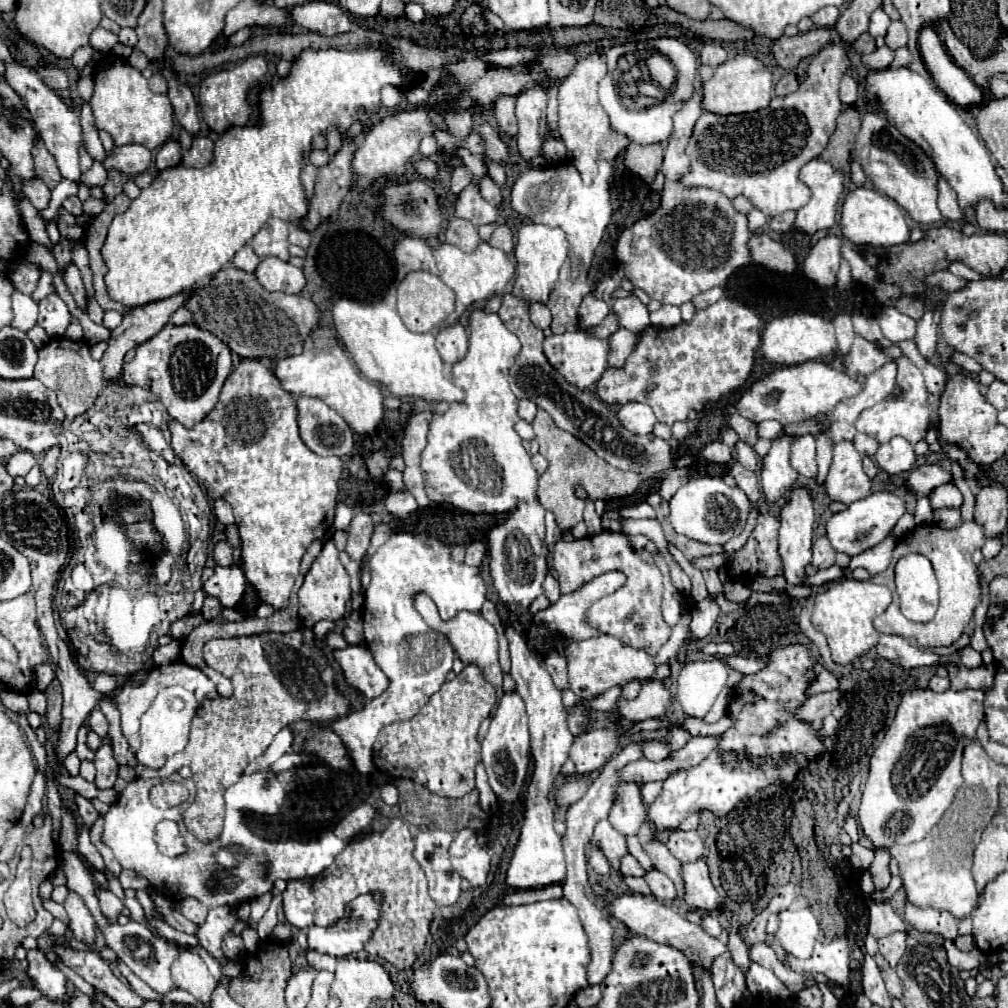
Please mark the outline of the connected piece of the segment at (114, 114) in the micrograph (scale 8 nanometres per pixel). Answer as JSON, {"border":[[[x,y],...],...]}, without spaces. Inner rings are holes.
{"border":[[[104,54],[94,72],[94,94],[90,98],[90,106],[94,110],[96,128],[106,130],[116,146],[142,144],[148,150],[154,150],[168,142],[174,130],[170,100],[150,92],[148,80],[142,76],[142,72],[128,66],[124,58],[114,54]]]}

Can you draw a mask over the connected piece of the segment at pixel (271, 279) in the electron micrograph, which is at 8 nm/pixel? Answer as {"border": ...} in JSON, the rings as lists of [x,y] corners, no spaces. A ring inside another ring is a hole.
{"border":[[[262,258],[254,274],[268,292],[280,290],[286,294],[300,294],[306,284],[306,278],[300,268],[278,258]]]}

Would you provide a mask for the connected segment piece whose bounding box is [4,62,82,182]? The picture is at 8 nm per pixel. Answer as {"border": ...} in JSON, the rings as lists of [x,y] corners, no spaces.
{"border":[[[6,62],[6,72],[4,72],[4,80],[8,82],[8,86],[24,100],[24,104],[28,106],[28,112],[40,132],[42,142],[46,144],[48,152],[56,158],[58,170],[62,174],[62,178],[80,182],[80,166],[78,166],[78,146],[82,144],[82,128],[80,128],[80,118],[78,112],[68,108],[38,76],[34,76],[34,72],[22,64],[16,62]]]}

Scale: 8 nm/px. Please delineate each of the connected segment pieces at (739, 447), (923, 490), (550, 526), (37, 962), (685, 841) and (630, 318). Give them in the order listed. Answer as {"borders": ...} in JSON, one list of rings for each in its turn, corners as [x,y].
{"borders":[[[[738,442],[734,448],[736,448],[740,464],[744,468],[748,468],[748,470],[756,470],[756,466],[758,466],[758,454],[748,444],[744,444],[744,442]]],[[[920,466],[914,468],[908,476],[908,488],[918,496],[928,496],[934,488],[952,482],[952,474],[940,466]]],[[[546,512],[546,542],[548,542],[548,548],[554,546],[554,542],[560,538],[562,530],[556,526],[554,522],[554,516],[550,512]]],[[[40,950],[28,952],[28,974],[34,978],[36,988],[50,1000],[68,1000],[66,976],[60,970],[54,970],[52,962],[44,958]]],[[[672,830],[668,838],[668,850],[682,862],[690,864],[700,858],[706,858],[706,846],[704,840],[698,836],[696,830]]],[[[628,296],[628,298],[616,298],[612,302],[612,314],[618,318],[618,326],[632,330],[632,332],[642,332],[644,328],[650,326],[650,318],[648,318],[648,310],[646,306],[636,298],[636,296]]]]}

